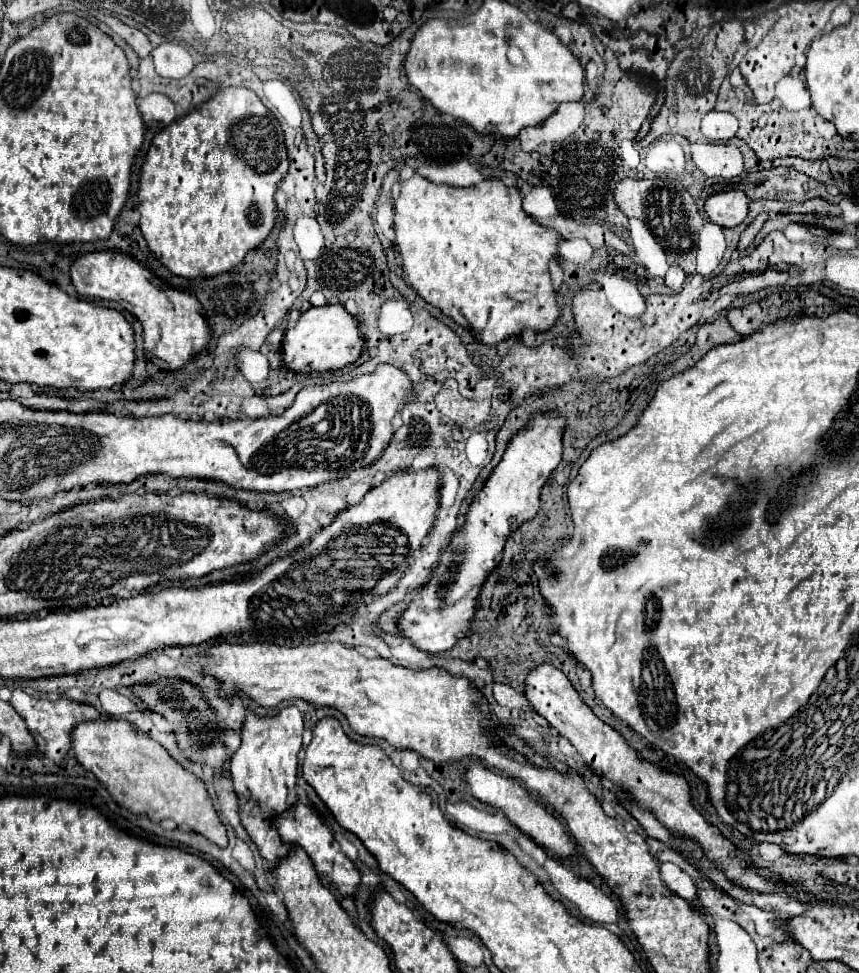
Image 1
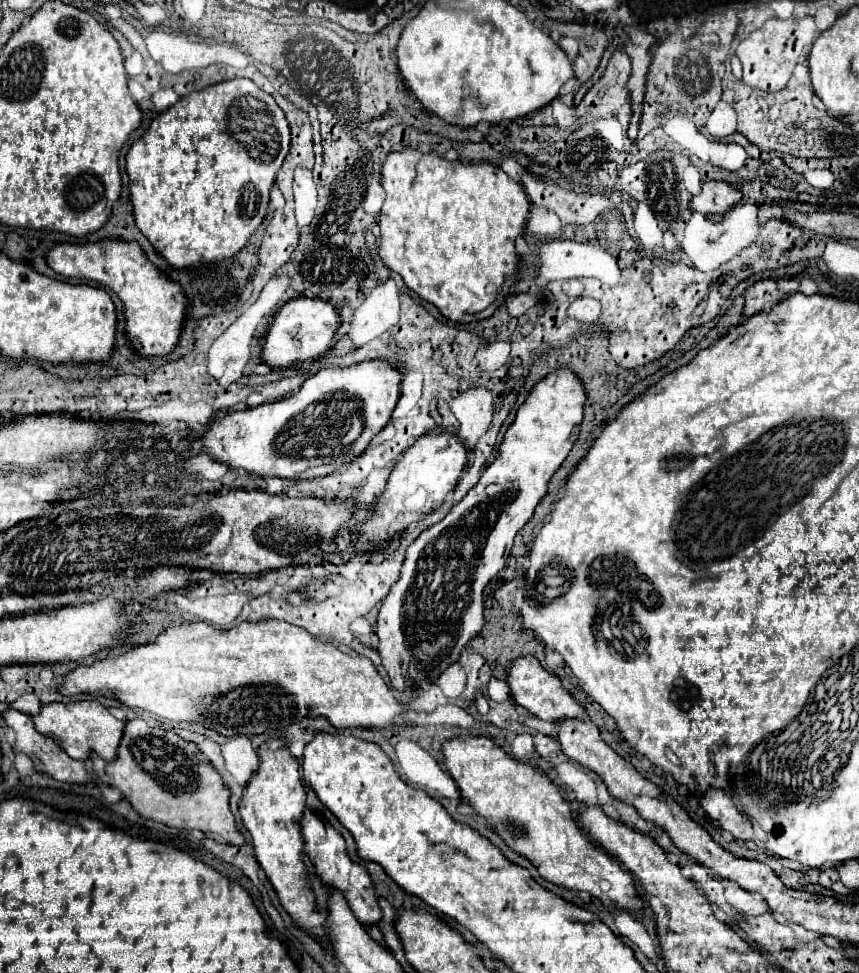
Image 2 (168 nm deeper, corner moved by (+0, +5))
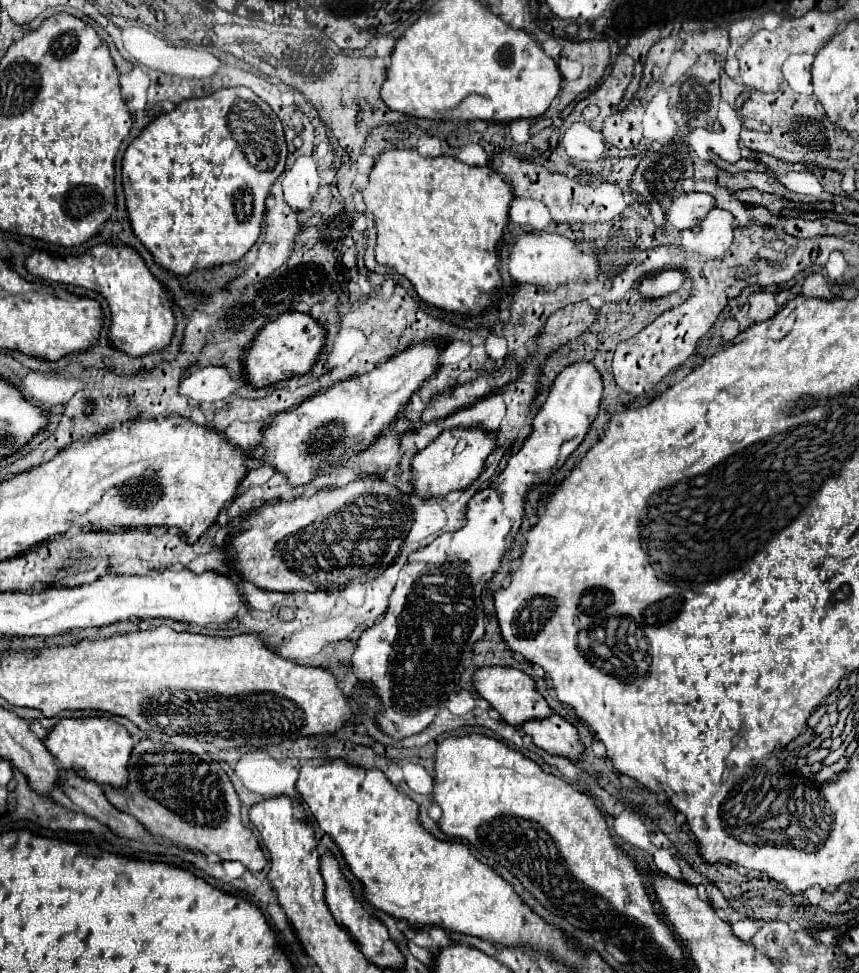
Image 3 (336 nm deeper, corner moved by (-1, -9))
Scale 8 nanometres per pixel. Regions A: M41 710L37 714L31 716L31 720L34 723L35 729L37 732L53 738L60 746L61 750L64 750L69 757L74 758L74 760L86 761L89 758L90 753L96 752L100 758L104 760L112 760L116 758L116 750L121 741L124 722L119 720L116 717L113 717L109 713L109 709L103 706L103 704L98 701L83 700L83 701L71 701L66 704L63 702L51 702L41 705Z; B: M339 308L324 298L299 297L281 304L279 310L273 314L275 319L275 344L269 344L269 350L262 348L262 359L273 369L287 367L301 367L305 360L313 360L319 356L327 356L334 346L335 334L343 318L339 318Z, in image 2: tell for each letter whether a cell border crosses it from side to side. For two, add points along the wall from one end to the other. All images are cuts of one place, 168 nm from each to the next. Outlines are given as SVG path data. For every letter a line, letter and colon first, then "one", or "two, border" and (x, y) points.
A: one
B: one

